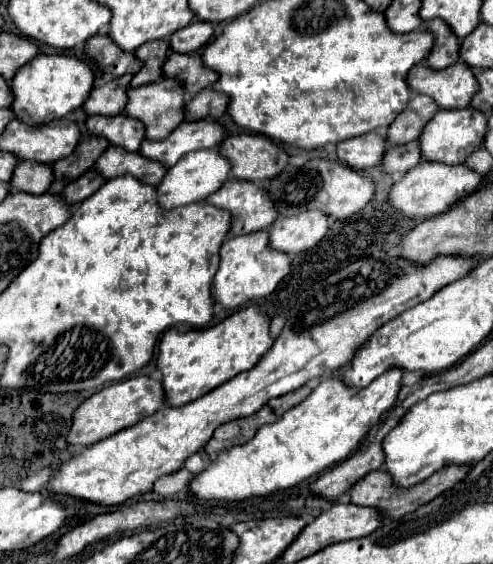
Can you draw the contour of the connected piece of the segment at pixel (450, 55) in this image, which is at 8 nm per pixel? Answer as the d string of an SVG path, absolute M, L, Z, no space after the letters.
M432 19L432 21L424 21L424 27L434 35L434 47L430 51L430 55L426 57L426 63L432 69L444 69L452 63L456 63L458 57L458 47L460 41L456 39L456 35L442 23L442 19Z

